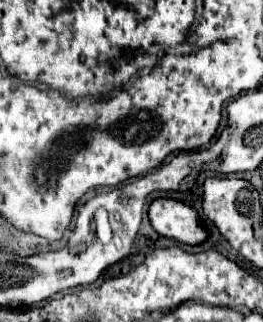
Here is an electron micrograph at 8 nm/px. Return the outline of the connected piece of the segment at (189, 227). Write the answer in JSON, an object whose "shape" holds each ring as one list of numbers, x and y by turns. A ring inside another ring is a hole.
{"shape":[[155,199,149,207,149,221,159,235,179,243,199,245,207,239,207,231,201,227,197,211,175,199]]}

